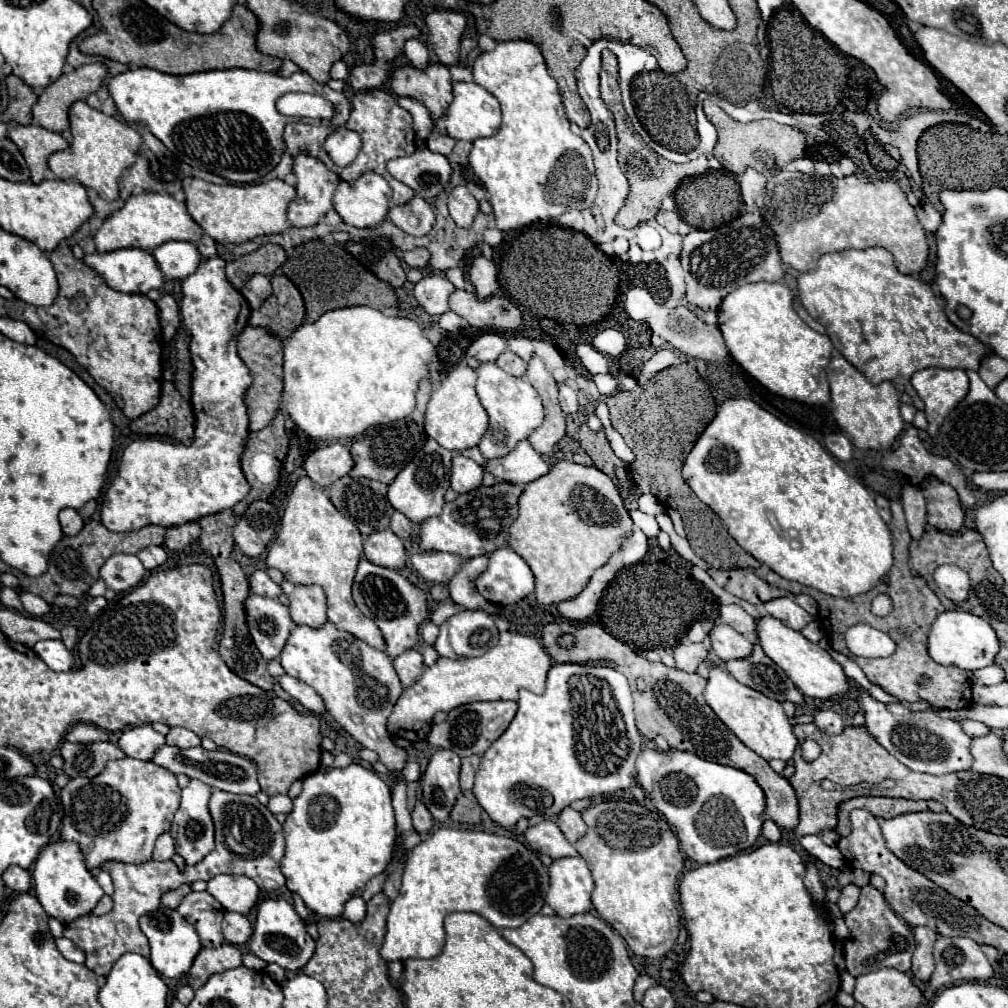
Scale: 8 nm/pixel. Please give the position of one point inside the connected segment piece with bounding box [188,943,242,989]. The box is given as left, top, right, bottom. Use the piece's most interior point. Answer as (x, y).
(209, 961)

